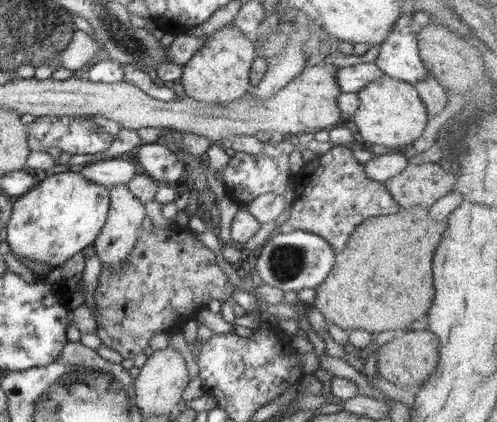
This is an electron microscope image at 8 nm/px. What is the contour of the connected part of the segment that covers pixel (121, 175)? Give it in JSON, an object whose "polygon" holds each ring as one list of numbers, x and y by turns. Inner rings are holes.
{"polygon":[[122,158,95,161,78,168,78,171,87,180,100,184,105,188,111,188,115,185,127,185,131,182,133,176,144,172,139,164]]}

